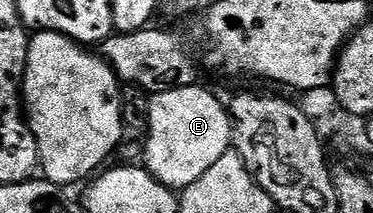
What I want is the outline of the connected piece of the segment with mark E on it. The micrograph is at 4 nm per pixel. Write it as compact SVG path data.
M201 83L165 89L162 93L152 94L149 103L149 139L143 143L144 168L168 189L184 191L188 185L195 183L195 179L207 175L207 171L211 171L211 167L215 167L215 163L219 163L219 159L223 159L223 155L230 152L233 143L233 119L229 115L226 102L221 102L211 90L204 89Z

